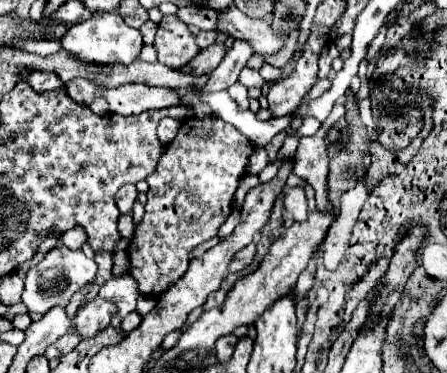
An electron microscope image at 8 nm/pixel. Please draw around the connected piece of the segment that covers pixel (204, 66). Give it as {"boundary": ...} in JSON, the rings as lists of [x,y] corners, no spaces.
{"boundary":[[[212,44],[204,50],[200,50],[200,54],[196,54],[196,58],[192,58],[192,62],[188,62],[188,66],[184,66],[186,74],[210,74],[212,70],[216,70],[216,66],[220,64],[220,60],[224,58],[226,50],[224,44]]]}

